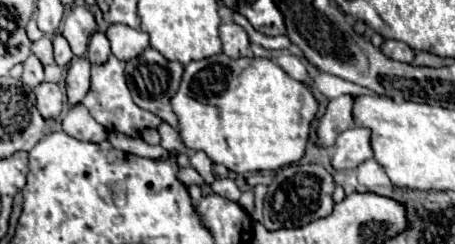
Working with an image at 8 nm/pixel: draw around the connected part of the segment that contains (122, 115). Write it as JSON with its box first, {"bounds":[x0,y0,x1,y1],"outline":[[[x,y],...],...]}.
{"bounds":[83,55,161,137],"outline":[[[115,55],[101,65],[91,67],[91,89],[83,99],[83,105],[89,109],[95,121],[99,121],[107,131],[119,131],[129,137],[139,137],[143,129],[157,129],[161,119],[141,107],[137,107],[131,99],[131,93],[125,83],[125,61],[119,61]]]}

